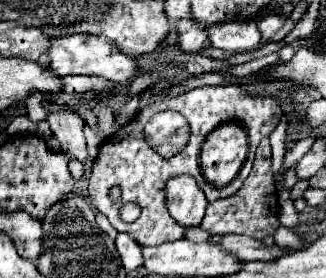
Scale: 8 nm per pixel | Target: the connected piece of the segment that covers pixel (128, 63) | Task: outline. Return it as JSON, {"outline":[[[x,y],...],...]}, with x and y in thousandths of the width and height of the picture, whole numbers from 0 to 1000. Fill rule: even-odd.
{"outline":[[[242,119],[242,126],[218,126],[218,133],[181,133],[181,140],[169,140],[169,169],[156,169],[156,183],[144,183],[144,198],[156,205],[150,241],[169,248],[175,270],[187,270],[187,277],[298,270],[298,277],[322,277],[353,299],[377,299],[377,291],[396,291],[426,270],[426,241],[408,205],[371,191],[353,155],[340,155],[322,133],[298,133],[298,126]]]}

